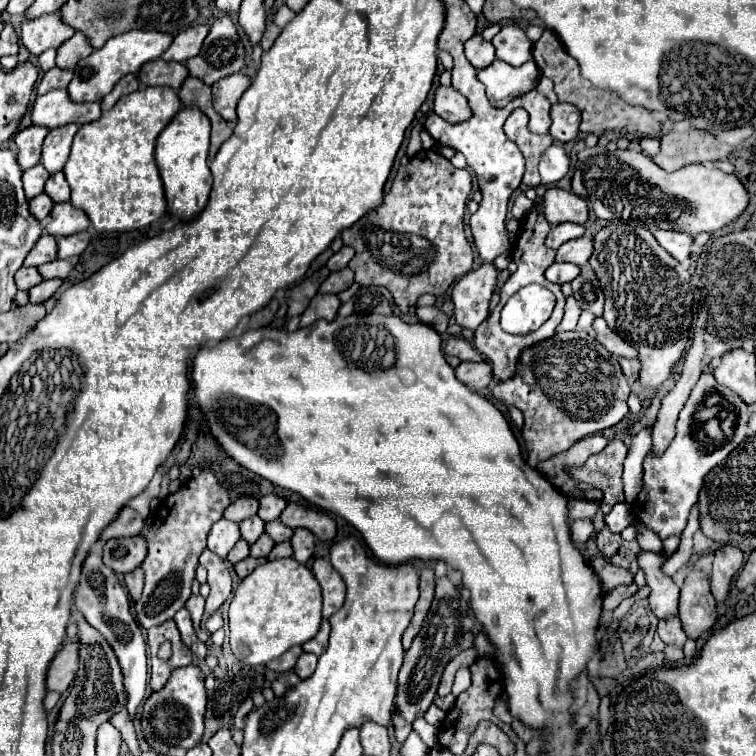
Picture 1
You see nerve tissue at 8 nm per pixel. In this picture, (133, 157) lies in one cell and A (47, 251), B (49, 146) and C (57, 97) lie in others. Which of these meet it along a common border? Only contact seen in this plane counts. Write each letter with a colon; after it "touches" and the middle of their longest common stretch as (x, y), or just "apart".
A: apart
B: touches (70, 148)
C: touches (91, 121)

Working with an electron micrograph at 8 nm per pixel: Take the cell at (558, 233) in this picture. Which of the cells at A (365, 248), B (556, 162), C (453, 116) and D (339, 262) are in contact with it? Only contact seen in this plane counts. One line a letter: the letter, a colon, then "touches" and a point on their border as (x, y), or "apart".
A: apart
B: apart
C: apart
D: apart

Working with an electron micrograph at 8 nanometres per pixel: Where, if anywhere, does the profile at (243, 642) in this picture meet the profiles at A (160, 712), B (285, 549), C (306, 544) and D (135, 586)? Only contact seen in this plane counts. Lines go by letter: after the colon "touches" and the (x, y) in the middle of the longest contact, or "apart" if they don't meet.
A: apart
B: touches (280, 558)
C: touches (298, 561)
D: apart

